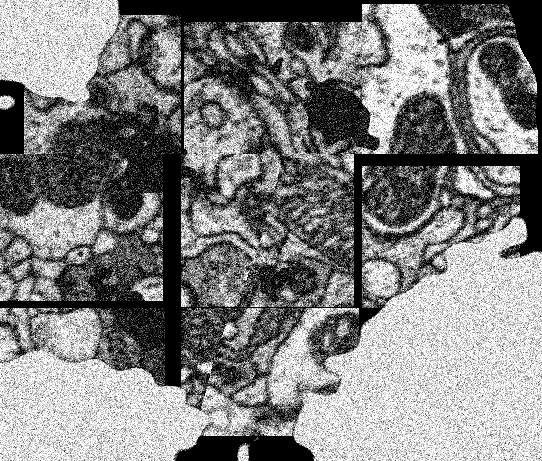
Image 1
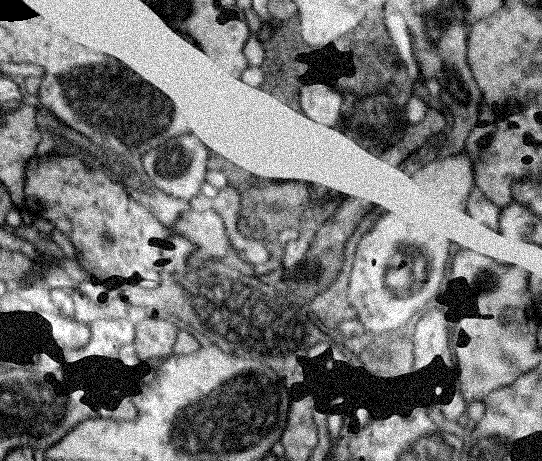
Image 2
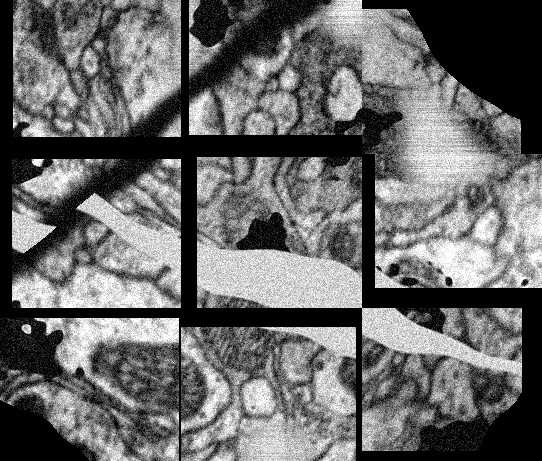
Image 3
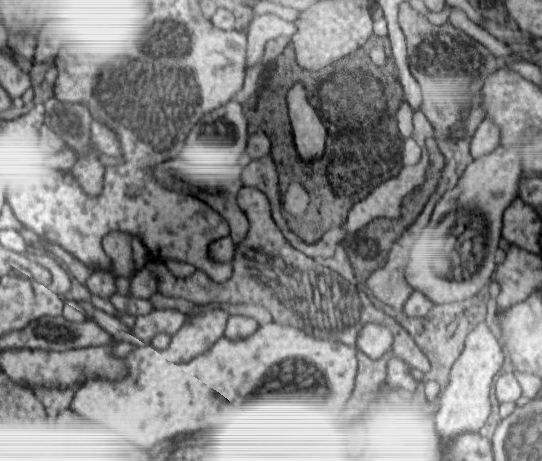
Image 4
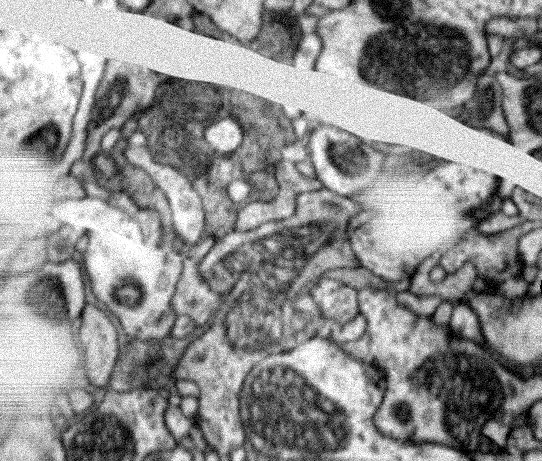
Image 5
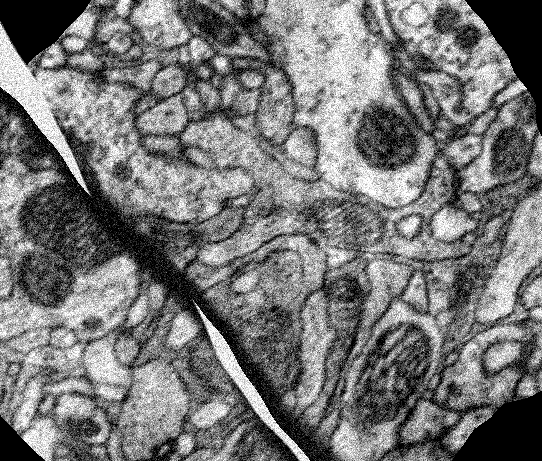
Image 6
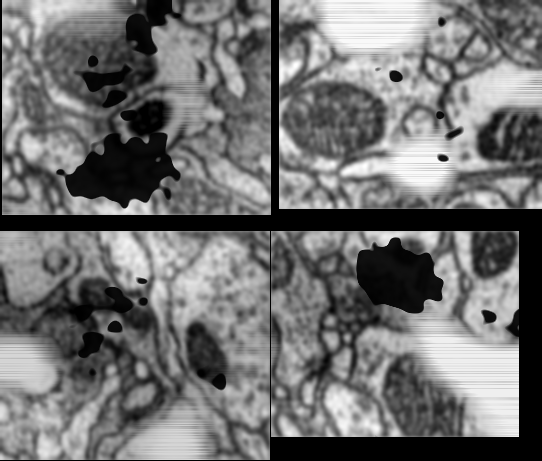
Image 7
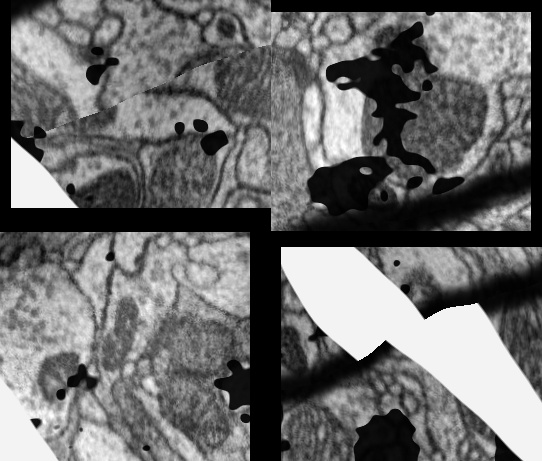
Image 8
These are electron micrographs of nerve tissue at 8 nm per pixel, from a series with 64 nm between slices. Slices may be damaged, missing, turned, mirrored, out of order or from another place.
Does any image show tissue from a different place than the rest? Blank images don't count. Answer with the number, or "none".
none

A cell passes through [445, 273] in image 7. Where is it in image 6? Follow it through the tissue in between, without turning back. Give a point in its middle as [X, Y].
[530, 235]

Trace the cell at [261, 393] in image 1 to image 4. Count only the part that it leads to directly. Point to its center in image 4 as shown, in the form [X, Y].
[486, 137]

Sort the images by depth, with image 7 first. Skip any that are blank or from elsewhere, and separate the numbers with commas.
7, 5, 8, 2, 1, 3, 4, 6

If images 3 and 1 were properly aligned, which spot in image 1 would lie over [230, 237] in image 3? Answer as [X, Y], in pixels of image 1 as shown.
[312, 175]

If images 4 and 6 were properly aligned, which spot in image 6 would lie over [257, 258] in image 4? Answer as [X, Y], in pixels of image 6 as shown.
[257, 213]

